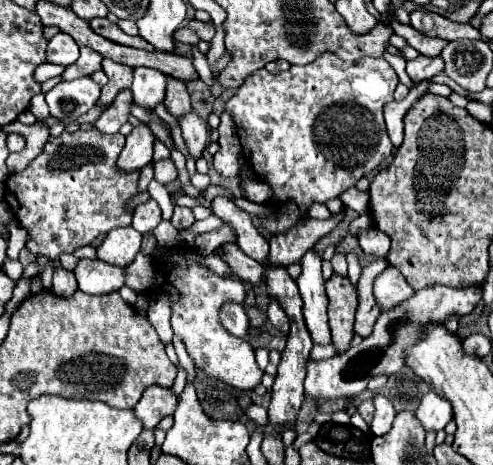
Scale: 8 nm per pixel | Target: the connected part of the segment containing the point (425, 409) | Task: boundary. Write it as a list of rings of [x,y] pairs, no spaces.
[[[428,392],[428,394],[424,394],[424,398],[416,410],[416,418],[422,422],[426,432],[430,432],[430,430],[438,432],[454,418],[452,404],[444,396]]]

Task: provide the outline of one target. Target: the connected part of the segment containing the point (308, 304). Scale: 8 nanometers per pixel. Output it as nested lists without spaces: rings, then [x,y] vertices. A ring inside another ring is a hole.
[[[310,250],[300,260],[302,274],[298,276],[296,284],[300,288],[300,296],[304,300],[304,320],[306,328],[312,336],[312,342],[318,346],[330,344],[330,328],[328,328],[328,316],[326,316],[326,290],[324,290],[324,278],[320,270],[320,256]]]

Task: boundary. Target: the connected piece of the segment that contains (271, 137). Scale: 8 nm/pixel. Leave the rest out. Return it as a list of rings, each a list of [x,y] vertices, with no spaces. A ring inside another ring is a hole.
[[[330,52],[318,56],[314,62],[306,64],[306,66],[290,66],[286,72],[280,72],[280,74],[270,74],[268,70],[262,68],[262,70],[250,74],[248,80],[244,80],[244,84],[238,88],[236,96],[226,102],[226,110],[232,114],[232,118],[236,122],[236,130],[238,130],[238,138],[240,138],[246,162],[252,166],[252,170],[258,174],[258,178],[262,182],[266,182],[266,184],[272,186],[274,200],[280,200],[280,202],[284,200],[286,202],[284,206],[280,206],[280,216],[278,218],[266,218],[266,220],[262,220],[262,226],[266,230],[270,230],[274,234],[274,232],[292,228],[300,220],[308,220],[308,208],[314,202],[322,202],[324,204],[328,198],[340,196],[344,190],[348,190],[350,186],[354,186],[362,176],[366,176],[368,172],[372,172],[384,158],[388,158],[392,154],[392,144],[390,144],[390,138],[386,134],[386,126],[384,126],[384,118],[382,118],[382,108],[384,108],[386,102],[394,100],[392,94],[396,90],[396,84],[398,84],[398,76],[396,76],[394,68],[384,58],[360,58],[356,62],[346,62],[346,60],[340,60],[336,54],[330,54]]]

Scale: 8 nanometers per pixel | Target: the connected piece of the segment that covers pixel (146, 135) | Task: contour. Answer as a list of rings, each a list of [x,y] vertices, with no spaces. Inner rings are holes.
[[[140,122],[134,126],[132,134],[126,136],[126,146],[118,158],[120,170],[142,170],[148,162],[152,162],[152,148],[154,148],[154,136],[150,128]]]

